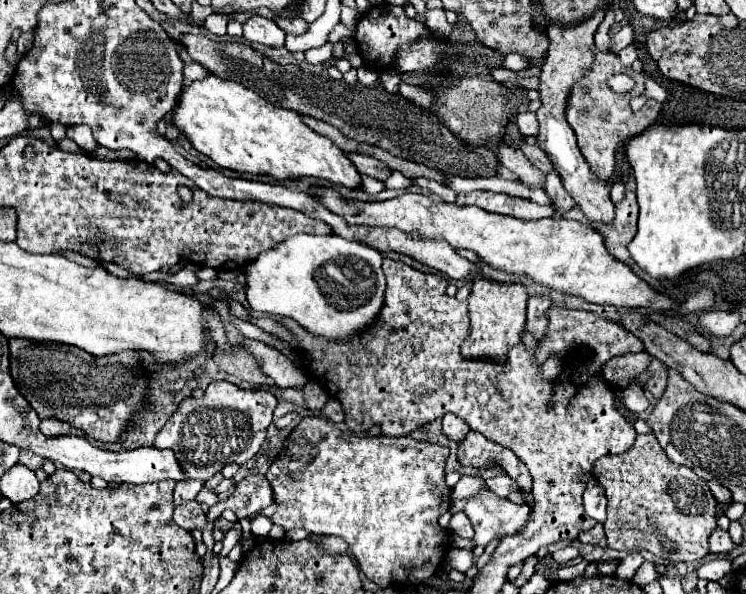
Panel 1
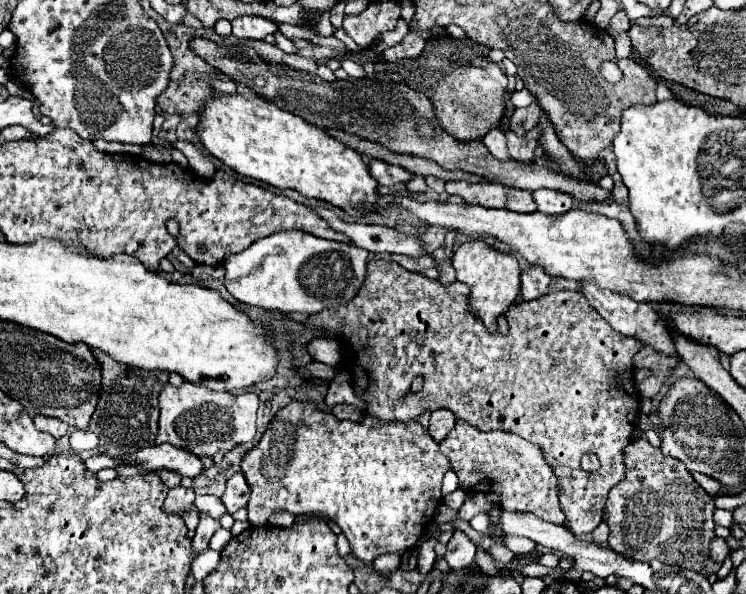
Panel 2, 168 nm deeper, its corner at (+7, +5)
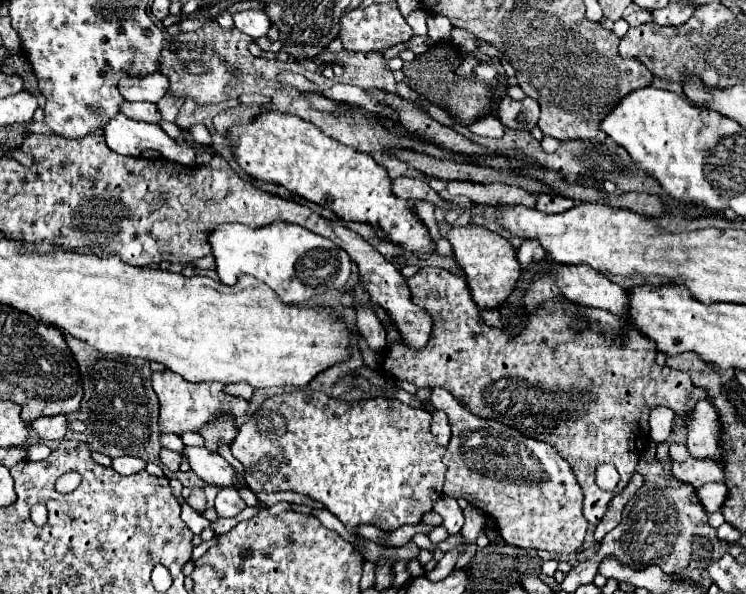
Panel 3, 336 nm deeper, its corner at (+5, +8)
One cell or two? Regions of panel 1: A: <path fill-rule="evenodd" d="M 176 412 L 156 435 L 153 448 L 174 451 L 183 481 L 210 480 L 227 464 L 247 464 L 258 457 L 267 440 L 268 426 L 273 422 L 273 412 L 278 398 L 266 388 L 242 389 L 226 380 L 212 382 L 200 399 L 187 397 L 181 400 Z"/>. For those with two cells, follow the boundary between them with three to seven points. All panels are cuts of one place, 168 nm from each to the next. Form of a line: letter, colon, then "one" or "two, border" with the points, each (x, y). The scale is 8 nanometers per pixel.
A: one

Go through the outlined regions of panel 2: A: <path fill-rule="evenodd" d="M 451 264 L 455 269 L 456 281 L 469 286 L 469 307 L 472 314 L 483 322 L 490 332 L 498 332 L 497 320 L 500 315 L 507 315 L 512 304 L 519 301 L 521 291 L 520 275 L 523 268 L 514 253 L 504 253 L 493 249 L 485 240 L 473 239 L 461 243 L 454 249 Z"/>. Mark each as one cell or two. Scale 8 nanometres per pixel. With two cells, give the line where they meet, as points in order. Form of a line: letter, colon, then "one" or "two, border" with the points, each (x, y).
A: one

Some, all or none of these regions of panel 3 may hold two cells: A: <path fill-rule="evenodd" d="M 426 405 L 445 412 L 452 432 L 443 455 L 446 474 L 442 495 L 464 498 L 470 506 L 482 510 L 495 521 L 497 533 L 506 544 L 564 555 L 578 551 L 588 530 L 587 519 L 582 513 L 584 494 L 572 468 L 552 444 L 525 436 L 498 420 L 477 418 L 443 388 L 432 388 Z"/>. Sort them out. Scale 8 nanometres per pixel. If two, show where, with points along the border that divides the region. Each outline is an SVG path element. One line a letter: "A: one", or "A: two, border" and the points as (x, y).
A: one

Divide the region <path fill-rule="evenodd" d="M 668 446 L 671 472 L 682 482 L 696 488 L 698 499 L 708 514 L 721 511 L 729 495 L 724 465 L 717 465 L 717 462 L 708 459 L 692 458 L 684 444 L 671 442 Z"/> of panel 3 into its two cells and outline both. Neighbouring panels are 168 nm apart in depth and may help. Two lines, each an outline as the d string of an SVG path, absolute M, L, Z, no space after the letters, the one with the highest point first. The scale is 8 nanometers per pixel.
M677 442L668 443L671 460L671 472L682 482L690 486L700 488L713 482L727 482L723 471L724 465L717 465L717 462L705 459L696 460L689 455L687 447Z
M713 482L701 485L696 489L696 493L702 507L705 507L705 511L713 514L723 509L729 495L729 488L727 482Z

